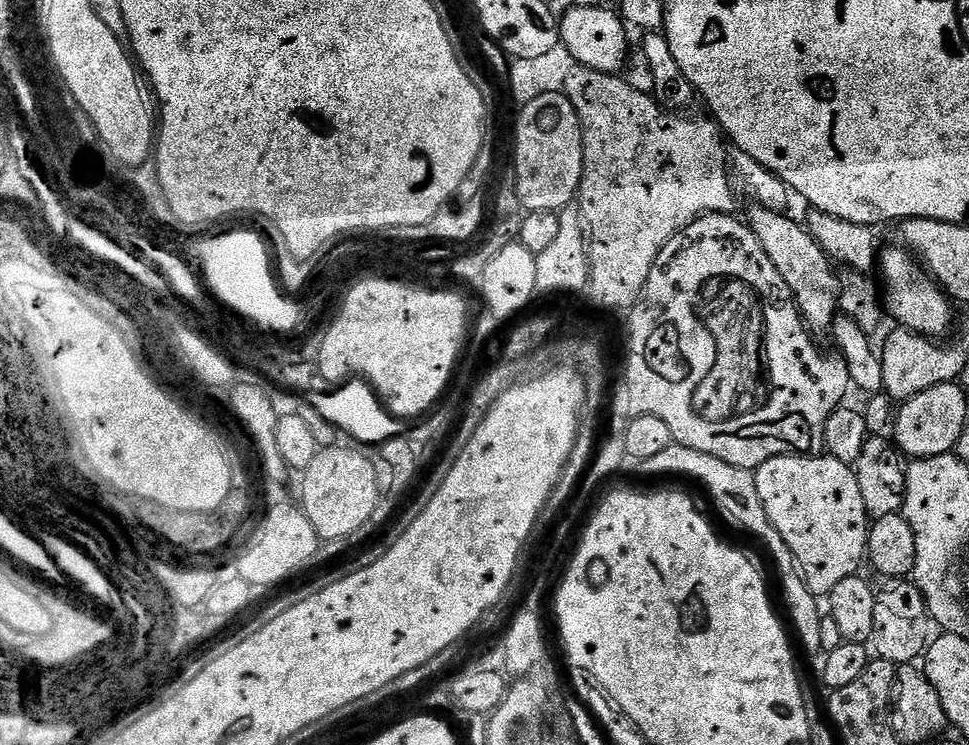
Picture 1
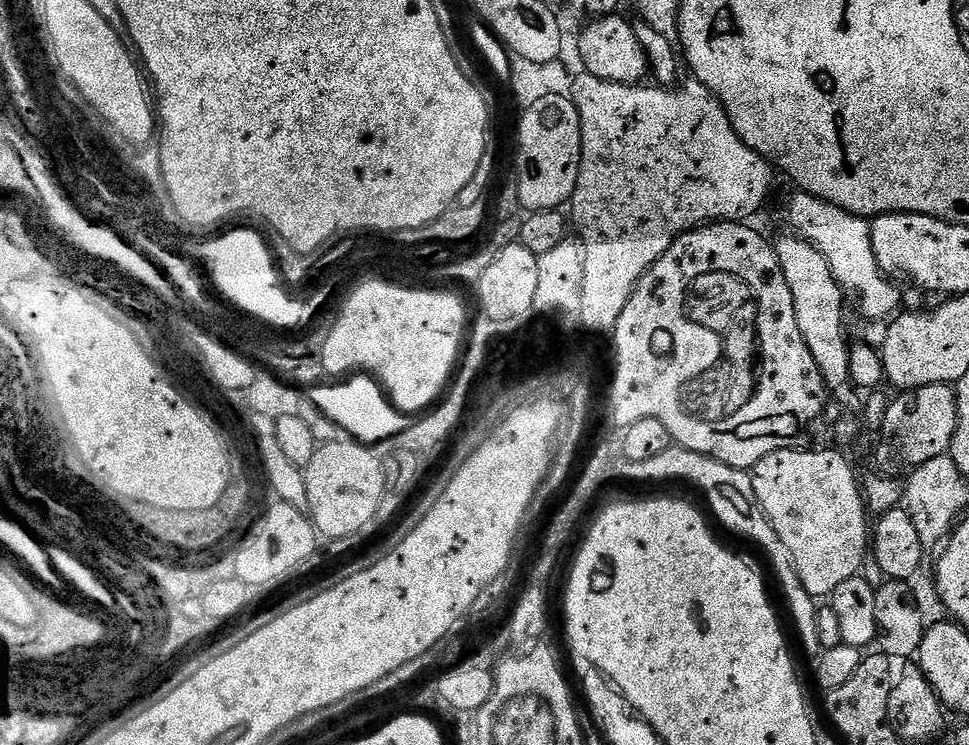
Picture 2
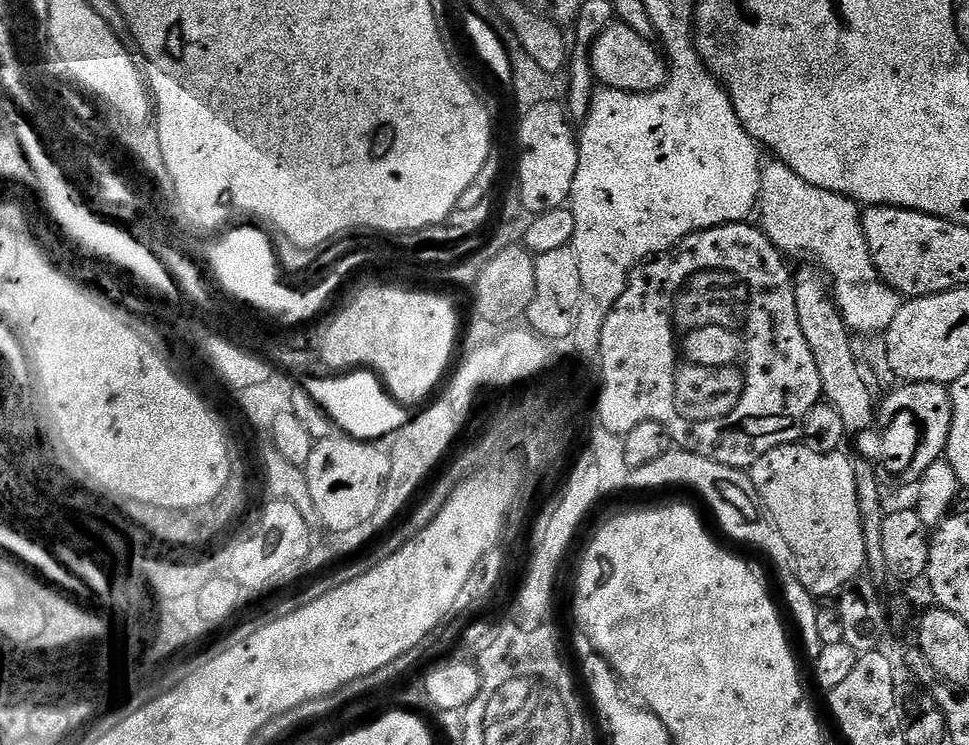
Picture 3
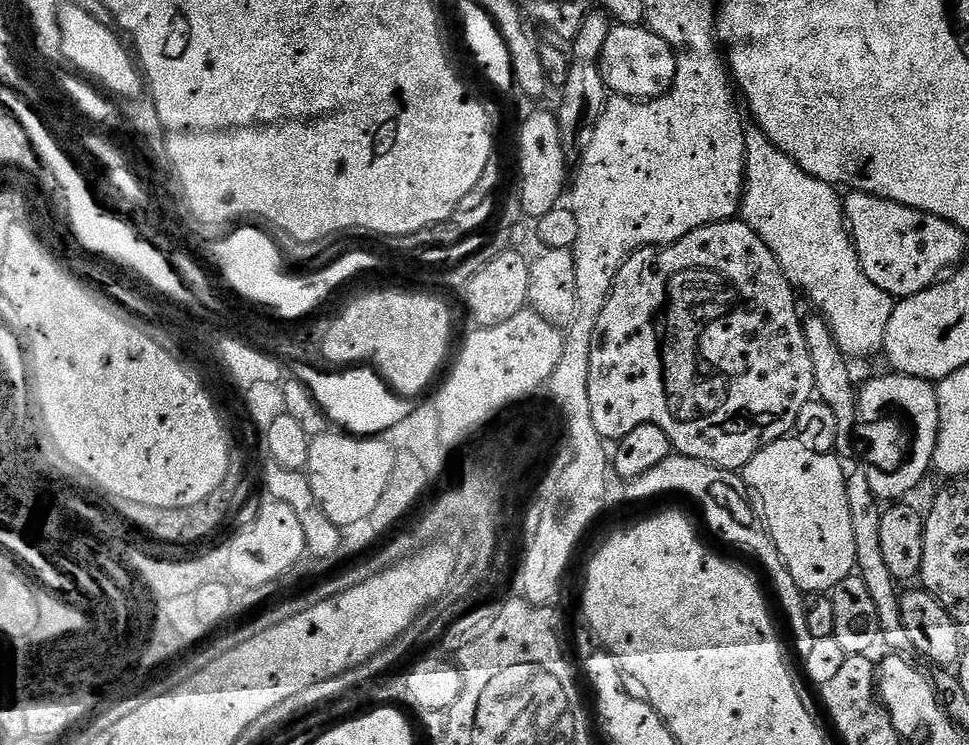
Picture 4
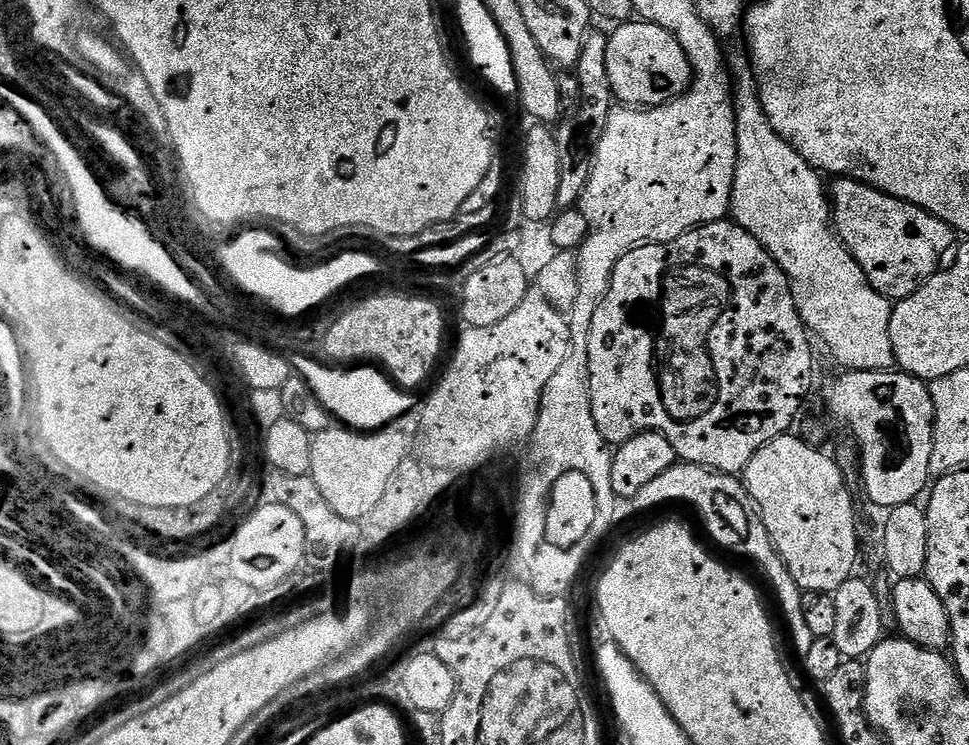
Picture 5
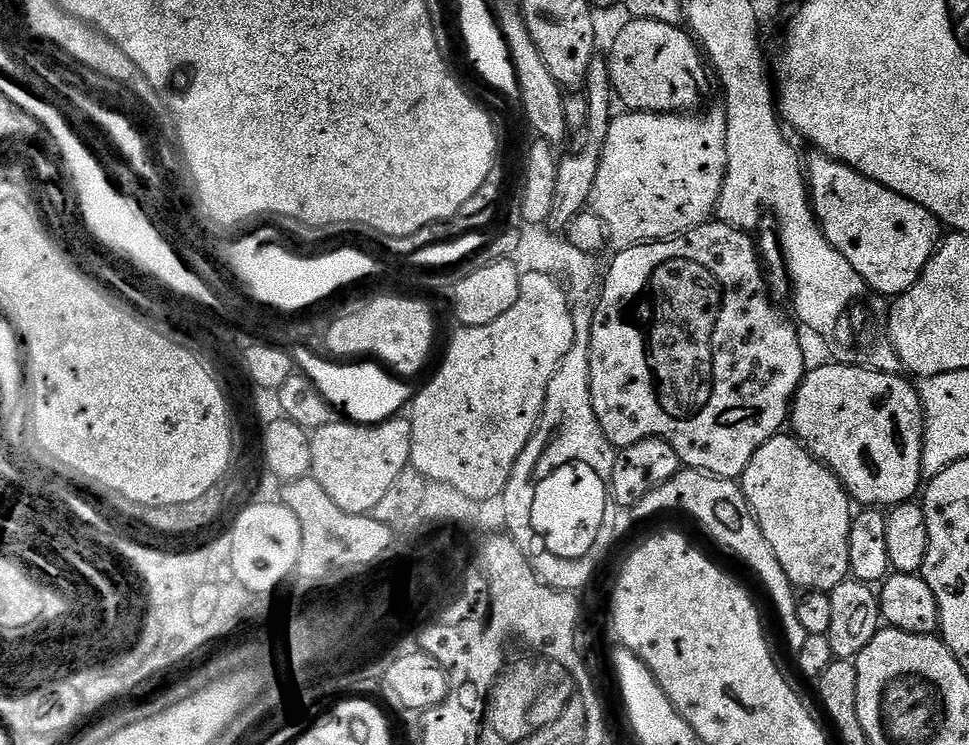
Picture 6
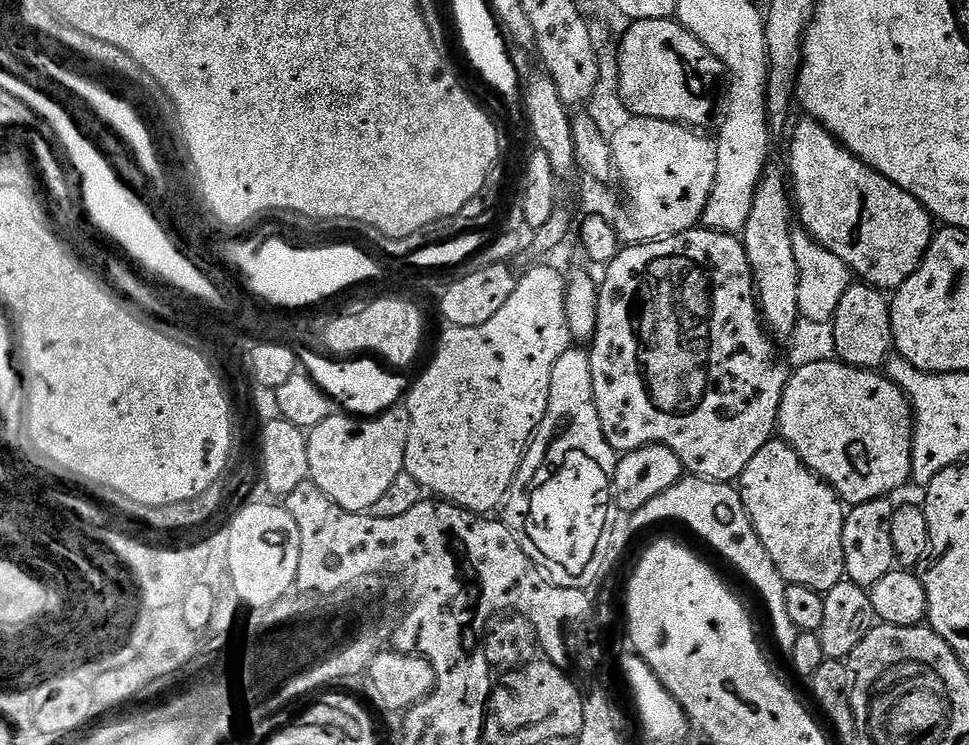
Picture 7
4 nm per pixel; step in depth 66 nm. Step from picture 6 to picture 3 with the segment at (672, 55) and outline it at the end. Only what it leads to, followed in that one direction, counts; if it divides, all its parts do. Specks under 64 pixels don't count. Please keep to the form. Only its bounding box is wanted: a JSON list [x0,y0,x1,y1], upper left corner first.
[590,22,670,92]

